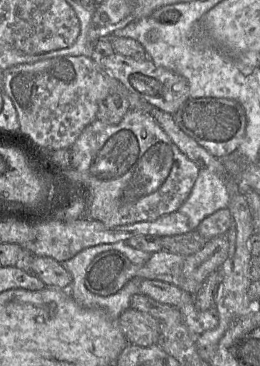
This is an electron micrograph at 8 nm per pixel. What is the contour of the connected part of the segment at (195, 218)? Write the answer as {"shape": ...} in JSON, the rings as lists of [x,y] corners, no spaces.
{"shape":[[[200,168],[189,196],[178,212],[188,219],[190,230],[217,210],[227,208],[229,193],[224,180],[207,168]]]}

